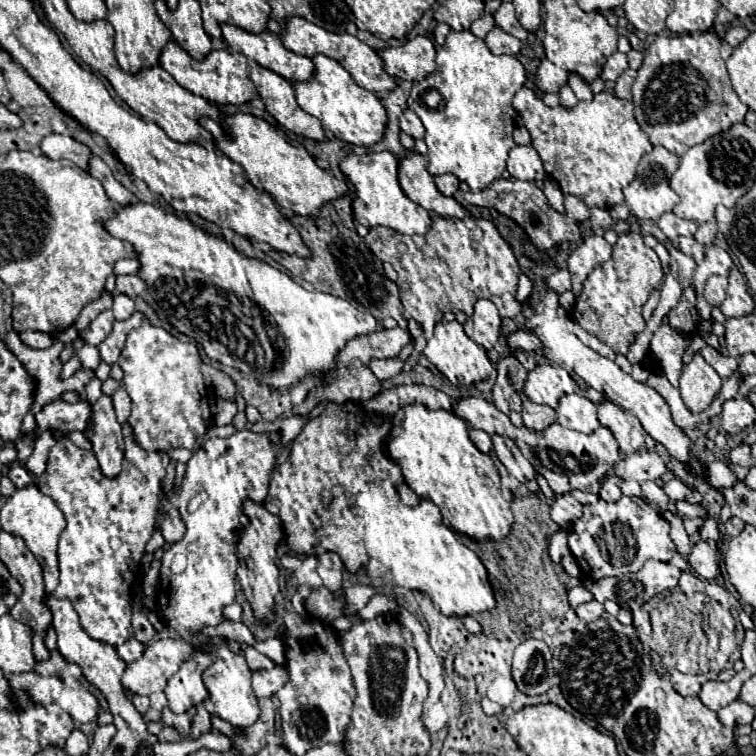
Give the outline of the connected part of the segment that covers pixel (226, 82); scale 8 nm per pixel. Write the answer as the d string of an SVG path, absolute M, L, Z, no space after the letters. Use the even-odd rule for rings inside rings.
M171 39L165 45L165 49L161 51L159 65L165 71L169 71L181 87L185 87L193 95L199 95L213 103L239 105L239 103L245 103L245 101L251 101L253 97L257 97L255 85L251 83L249 73L247 73L247 57L243 53L233 53L231 49L211 51L203 61L195 61L175 39Z

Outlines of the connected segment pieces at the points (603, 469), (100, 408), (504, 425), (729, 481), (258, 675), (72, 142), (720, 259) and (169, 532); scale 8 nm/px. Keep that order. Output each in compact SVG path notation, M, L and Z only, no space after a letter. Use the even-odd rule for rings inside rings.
M559 423L549 425L541 435L539 435L539 445L531 447L531 453L527 451L525 457L531 459L531 465L539 469L553 493L569 493L571 489L581 489L581 491L599 491L599 485L605 477L613 475L615 465L621 461L619 457L619 445L613 437L613 433L607 427L599 427L597 431L585 435L573 429L565 429ZM571 477L579 477L579 483L571 483Z
M103 395L97 403L93 403L93 431L85 433L93 443L93 453L101 465L105 477L115 479L121 473L123 457L125 457L125 441L121 425L117 423L111 397Z
M459 397L455 399L453 413L467 421L473 429L483 429L489 435L507 435L519 445L519 427L513 427L509 417L495 409L493 403L487 403L481 397Z
M713 461L705 465L705 473L703 473L705 481L715 487L715 489L729 489L737 483L735 473L731 471L731 467L723 461Z
M275 665L269 671L255 671L253 673L253 691L255 695L261 697L273 697L285 683L289 675L283 665Z
M49 135L41 141L43 155L51 159L69 159L77 167L89 171L89 159L93 157L91 149L83 145L81 141L69 137L69 135Z
M717 245L709 247L707 253L705 253L705 261L695 269L695 275L693 275L695 291L701 295L707 277L711 277L711 275L727 275L731 265L733 265L733 261L731 261L731 257L729 257L729 253L725 249L717 247Z
M175 507L169 509L169 513L163 517L163 523L161 523L161 533L165 537L167 543L175 543L175 541L181 541L183 533L185 533L185 525L179 517L179 511Z

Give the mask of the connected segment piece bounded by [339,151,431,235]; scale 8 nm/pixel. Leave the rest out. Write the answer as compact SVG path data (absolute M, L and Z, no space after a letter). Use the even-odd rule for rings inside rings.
M389 151L349 155L347 159L343 159L339 163L341 173L353 183L353 189L355 189L355 199L351 203L353 217L357 223L361 223L365 227L369 223L369 227L383 225L383 227L395 229L399 233L405 233L405 235L413 235L413 233L425 235L425 231L429 231L429 227L431 227L431 217L423 207L413 203L401 191L399 181L397 181L397 165L399 165L397 157Z

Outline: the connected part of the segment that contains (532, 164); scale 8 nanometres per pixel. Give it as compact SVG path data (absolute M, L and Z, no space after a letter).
M515 145L509 151L507 171L511 173L511 177L521 179L521 181L543 181L547 177L541 157L537 155L537 151L533 147Z

